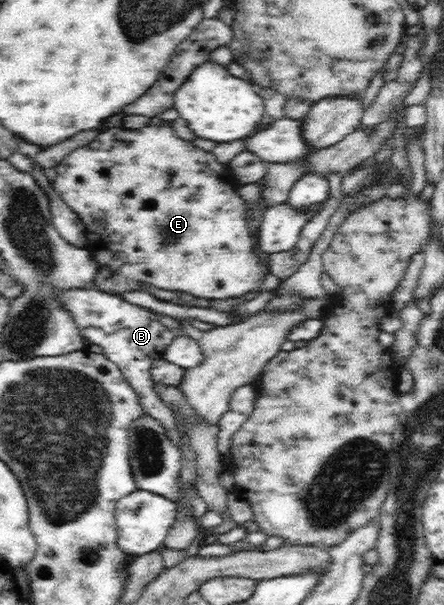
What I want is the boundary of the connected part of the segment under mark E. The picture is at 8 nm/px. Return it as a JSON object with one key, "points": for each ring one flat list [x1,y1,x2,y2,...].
{"points":[[151,117,149,123,138,129,130,129,124,126,113,127,102,131,93,141,85,146,79,147,66,155,60,163,55,166,56,174,53,187,55,191,64,199,64,202,80,217,84,223,86,234,86,244,84,247,92,253,92,258,96,259,98,272,93,281,93,288,105,293,120,295,126,291,147,291,148,287,164,289,167,291,180,290,186,294,192,294,196,298,214,300,219,298,236,298,250,292,258,290,264,276,269,273,266,267,258,264,258,257,252,249,252,235,250,225,246,219,248,204,237,193,234,186,234,179,228,165,216,161,214,154,208,153,195,147,176,135,172,129,170,121,159,117]]}

